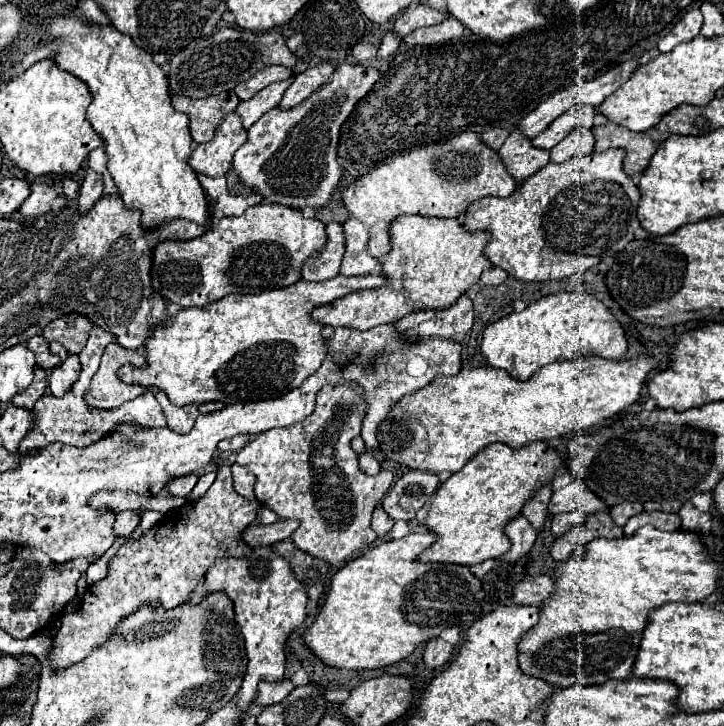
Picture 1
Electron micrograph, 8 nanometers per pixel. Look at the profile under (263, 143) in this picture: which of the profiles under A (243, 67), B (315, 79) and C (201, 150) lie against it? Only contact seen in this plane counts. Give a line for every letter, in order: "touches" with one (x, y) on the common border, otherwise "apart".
A: apart
B: touches (308, 95)
C: touches (239, 148)

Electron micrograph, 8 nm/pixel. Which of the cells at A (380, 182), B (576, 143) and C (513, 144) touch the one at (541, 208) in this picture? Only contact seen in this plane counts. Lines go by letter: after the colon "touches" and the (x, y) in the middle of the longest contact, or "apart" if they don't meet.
A: touches (489, 195)
B: touches (572, 157)
C: touches (534, 173)

